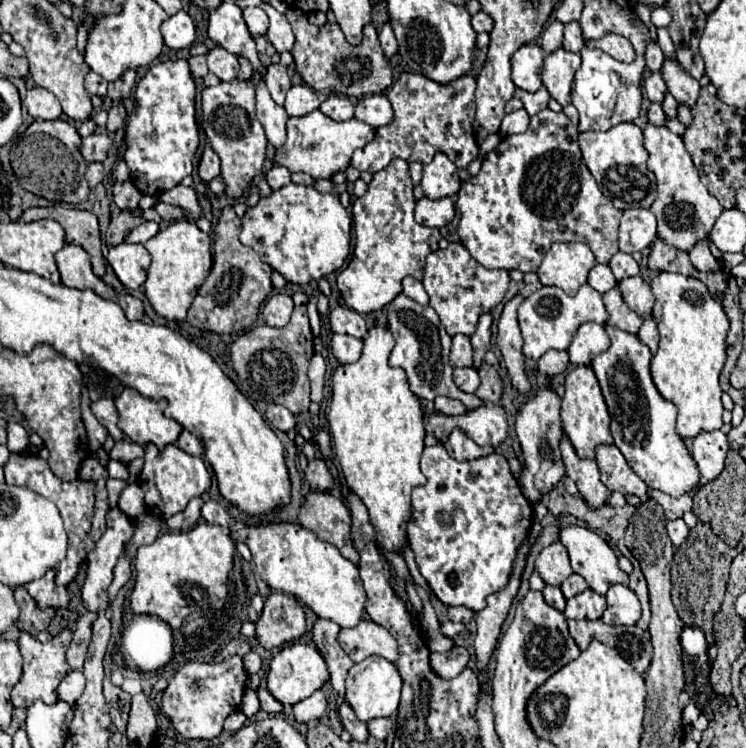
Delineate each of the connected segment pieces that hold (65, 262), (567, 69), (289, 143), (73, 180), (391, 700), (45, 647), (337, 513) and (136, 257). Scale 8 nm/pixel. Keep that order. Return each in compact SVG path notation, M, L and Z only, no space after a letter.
M65 245L57 255L57 267L61 273L61 283L73 289L93 289L97 295L113 301L121 301L113 287L105 285L99 277L93 275L89 255L79 245Z
M557 49L545 57L541 79L547 87L549 95L561 105L571 103L571 83L575 77L575 71L581 65L581 57L577 53L569 53L565 49Z
M313 111L303 117L289 117L287 121L287 141L277 149L275 165L287 167L291 173L303 171L317 179L331 179L337 173L345 173L355 149L365 147L375 137L375 129L359 119L333 121L321 111Z
M65 119L33 121L11 149L11 165L13 173L19 179L19 185L25 191L31 191L33 195L45 197L55 203L75 205L87 201L91 191L85 179L87 161L83 161L79 147L81 147L81 137L69 121Z
M373 655L349 669L345 699L361 721L371 721L375 717L391 717L399 707L399 695L401 695L401 675L397 667L387 659Z
M63 629L57 637L53 637L51 641L47 643L41 643L37 641L33 635L21 631L21 637L19 637L19 649L21 649L21 655L23 655L23 677L21 681L13 687L11 691L11 701L15 707L31 707L35 701L43 701L47 705L53 705L59 701L59 695L57 695L57 687L61 683L61 679L69 673L69 665L65 661L65 653L71 645L71 637L73 637L73 631L71 629Z
M311 491L307 497L305 497L305 503L299 511L299 523L305 527L305 529L311 529L321 541L327 541L331 545L335 545L343 557L347 557L351 563L359 563L359 553L355 551L353 547L353 541L351 541L351 515L349 515L349 509L343 505L343 501L331 493L321 493L321 491Z
M123 241L109 249L107 261L127 289L139 289L145 281L147 267L151 265L151 255L143 245Z

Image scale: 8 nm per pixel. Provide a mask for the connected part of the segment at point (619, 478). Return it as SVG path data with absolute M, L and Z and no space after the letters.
M599 445L597 447L597 465L601 469L601 481L611 491L619 491L623 495L645 495L647 485L643 479L629 467L625 457L615 445Z

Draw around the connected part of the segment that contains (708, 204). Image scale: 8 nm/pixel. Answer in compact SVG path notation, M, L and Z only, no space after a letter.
M651 123L643 129L643 135L645 149L649 151L651 161L649 169L653 171L657 181L657 201L651 205L651 211L657 217L657 237L661 241L667 241L667 245L675 245L675 249L689 253L699 237L711 233L713 223L721 215L723 207L713 195L709 195L707 187L701 183L699 171L695 169L679 135L671 133L667 127L655 127Z

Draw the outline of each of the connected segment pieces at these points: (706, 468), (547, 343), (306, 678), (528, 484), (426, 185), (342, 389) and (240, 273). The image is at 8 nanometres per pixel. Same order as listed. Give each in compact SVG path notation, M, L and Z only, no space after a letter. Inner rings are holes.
M721 431L699 433L699 437L693 439L691 455L699 465L701 485L713 481L723 471L723 461L727 451L729 451L727 435Z
M583 285L573 297L569 297L563 289L557 289L557 287L541 287L519 305L523 355L537 361L549 349L565 351L571 345L571 339L581 323L587 323L587 321L605 323L607 319L609 319L609 313L603 305L603 297L591 285Z
M291 643L273 655L273 661L267 673L267 687L271 695L283 705L295 705L307 699L317 689L321 689L327 679L329 679L329 671L321 653L307 643Z
M541 387L537 393L533 393L519 409L519 415L515 419L515 429L519 435L519 443L523 449L523 471L519 475L519 485L523 495L537 503L543 497L547 497L547 493L563 479L565 475L565 465L561 459L561 449L559 443L563 439L563 423L559 417L559 405L561 405L561 397L555 393L553 387ZM537 479L541 485L537 485Z
M437 153L431 163L423 167L421 187L427 199L455 197L459 193L461 179L457 175L457 167L449 161L445 153Z
M375 325L363 343L361 359L339 365L333 373L333 399L327 421L345 483L365 503L369 521L375 527L375 541L385 551L403 555L407 547L405 525L411 521L411 489L427 483L419 469L425 447L423 409L407 385L405 371L387 363L395 345L389 329Z
M225 207L219 223L215 225L213 241L213 267L199 293L195 295L191 309L187 311L187 323L197 329L207 329L213 333L239 333L257 321L261 303L273 291L271 267L261 261L259 253L239 241L241 219L235 215L233 207Z

